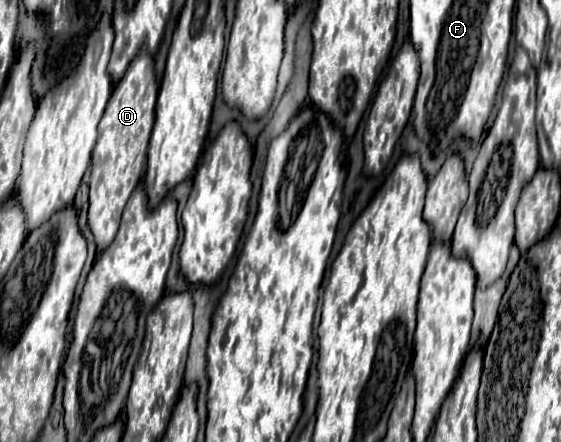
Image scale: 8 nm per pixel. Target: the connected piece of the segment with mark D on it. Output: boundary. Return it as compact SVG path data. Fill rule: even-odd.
M140 48L138 56L130 62L122 80L114 86L108 106L98 124L98 140L92 152L90 174L90 210L88 226L96 238L98 252L102 252L116 236L122 210L138 184L144 164L148 138L154 124L154 100L158 96L158 80L154 74L154 62L146 48Z

